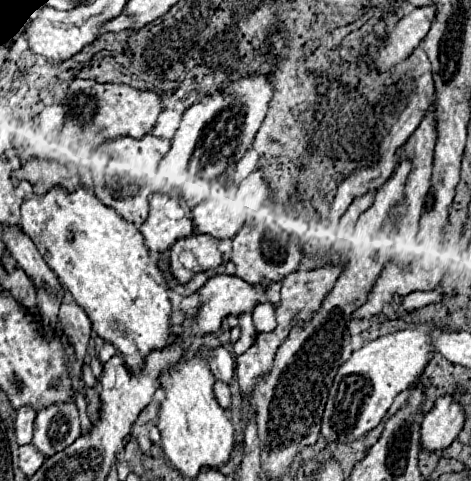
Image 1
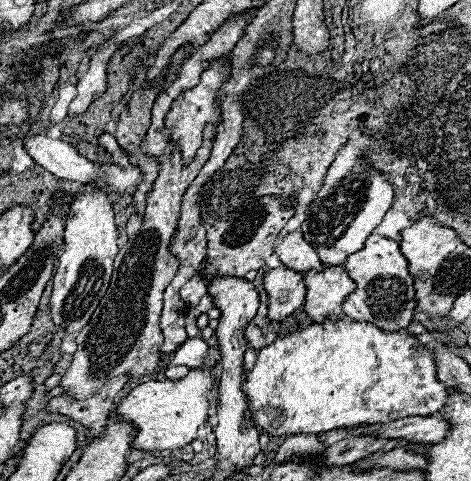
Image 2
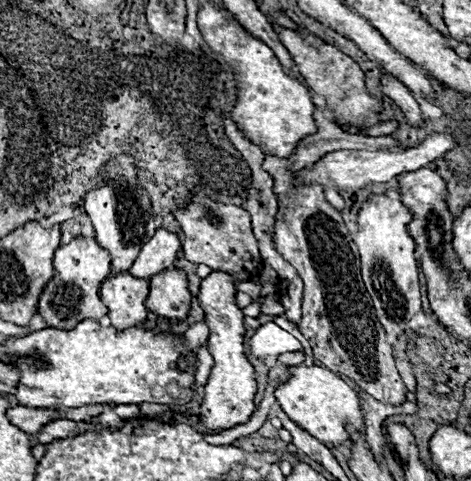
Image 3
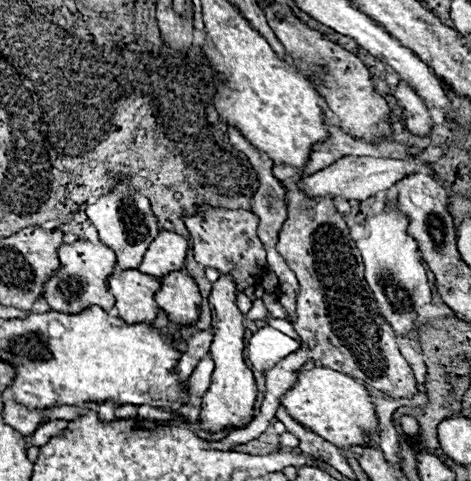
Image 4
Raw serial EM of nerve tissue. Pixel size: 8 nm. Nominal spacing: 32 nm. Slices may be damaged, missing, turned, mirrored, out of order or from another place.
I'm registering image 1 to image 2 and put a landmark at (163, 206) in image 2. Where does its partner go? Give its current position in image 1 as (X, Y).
(351, 291)

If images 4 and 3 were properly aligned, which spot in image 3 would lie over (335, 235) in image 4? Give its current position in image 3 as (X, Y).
(330, 229)

